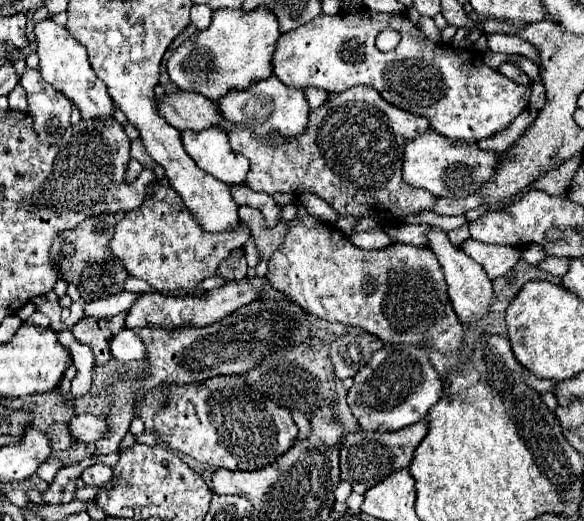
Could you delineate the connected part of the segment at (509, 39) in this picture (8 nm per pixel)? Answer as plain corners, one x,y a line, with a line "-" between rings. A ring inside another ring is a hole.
487,34
489,48
493,52
507,52
507,54
525,54
539,66
539,56
535,48
531,48
529,42
525,42
521,36
515,34

